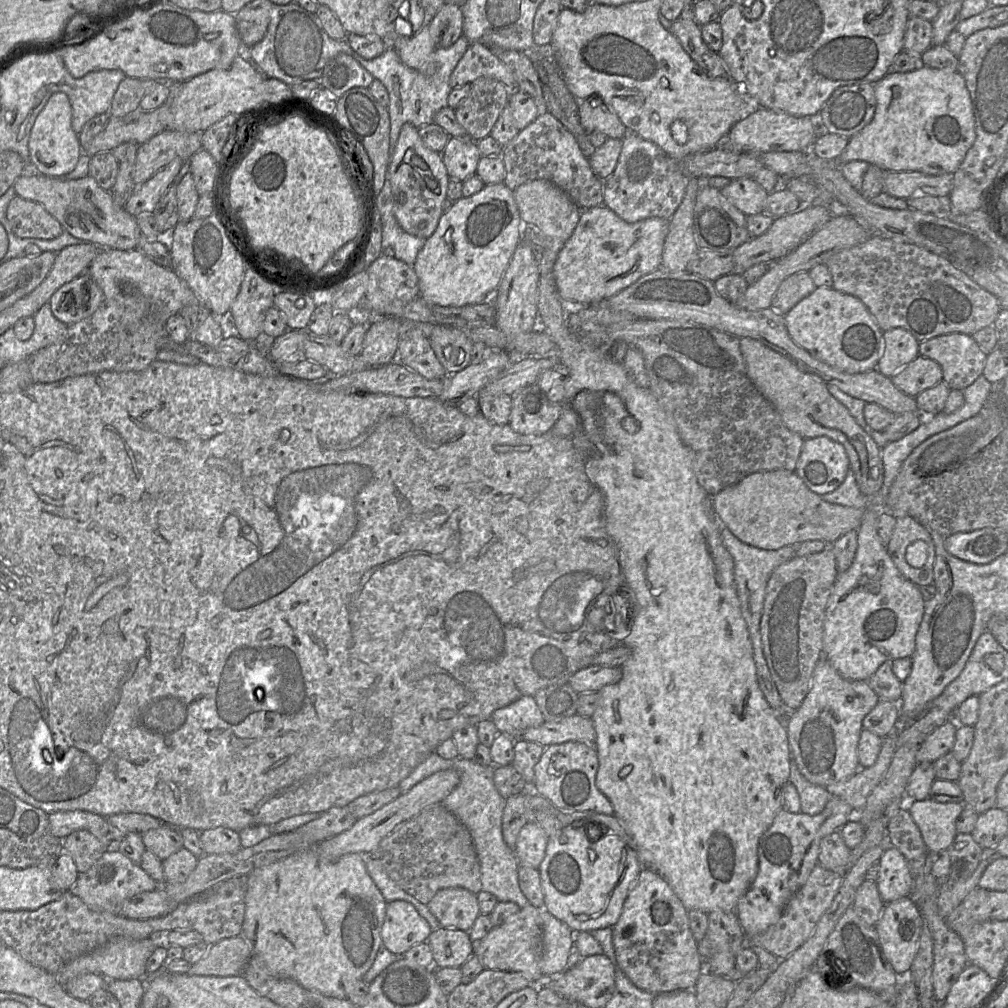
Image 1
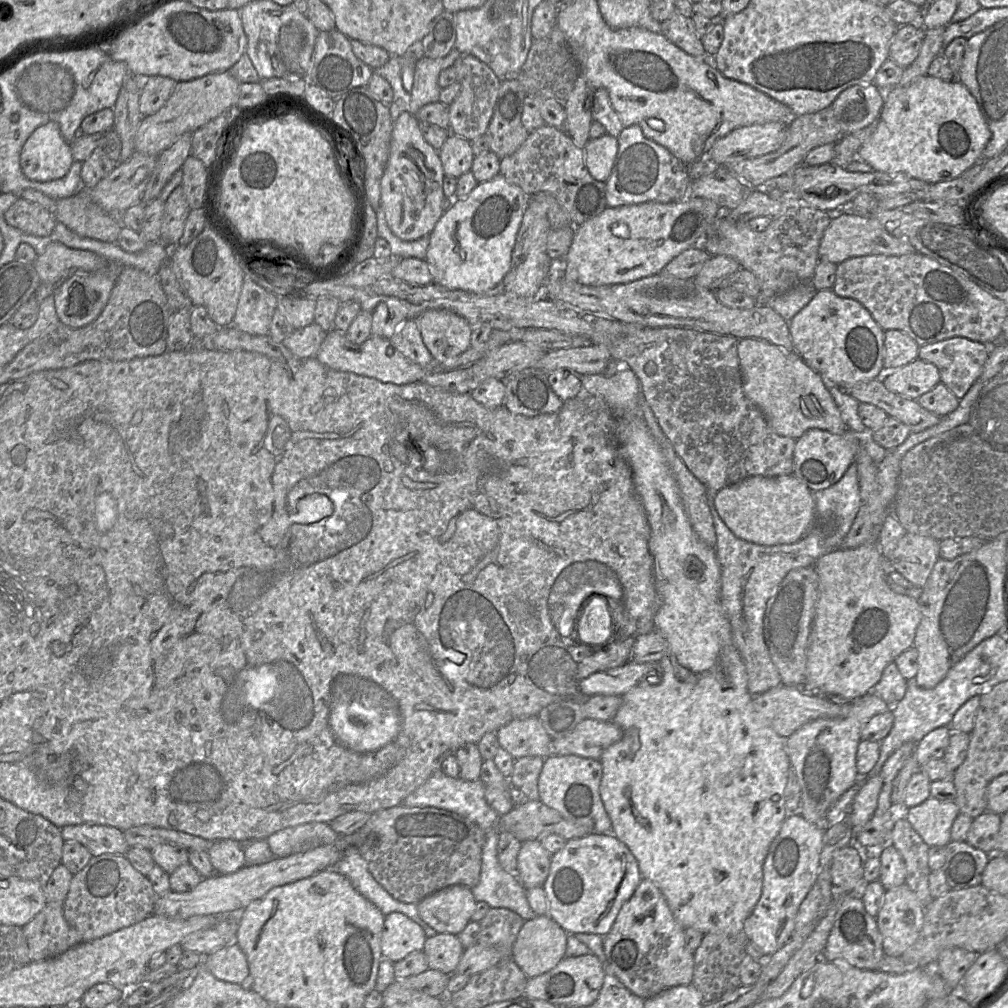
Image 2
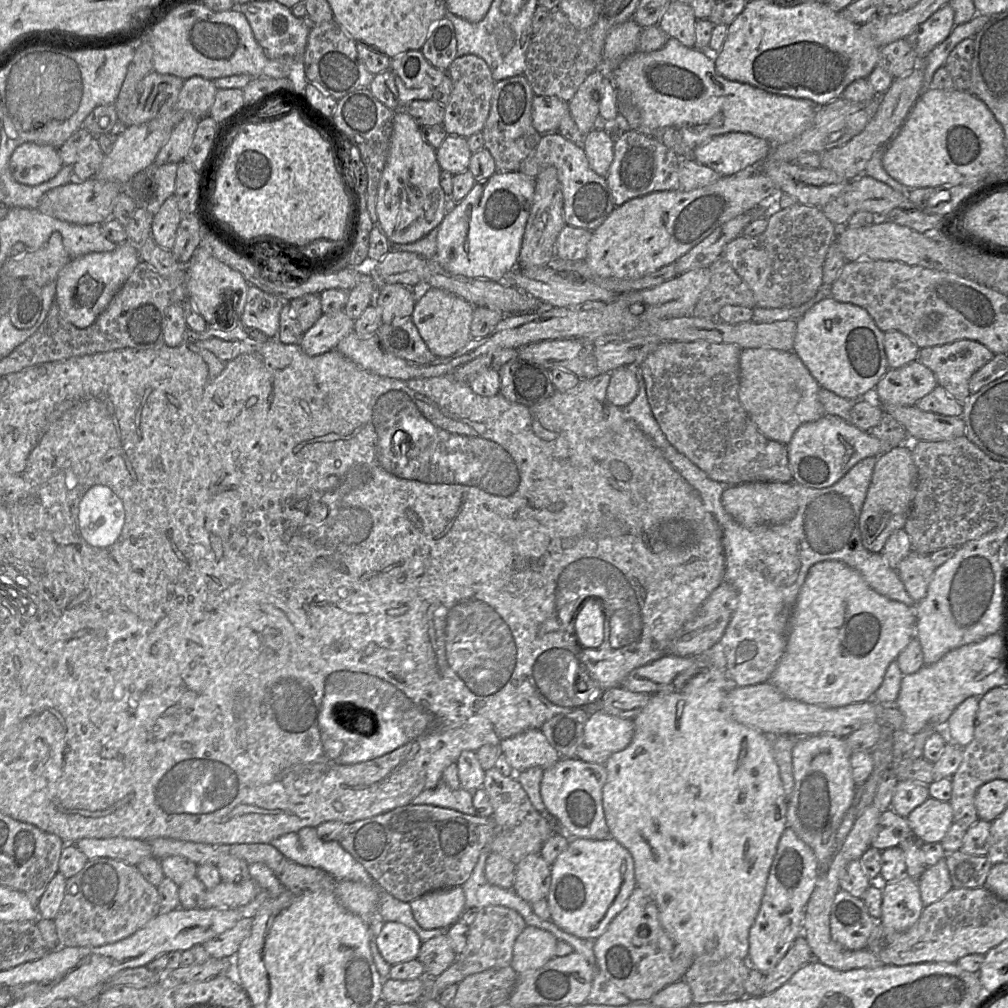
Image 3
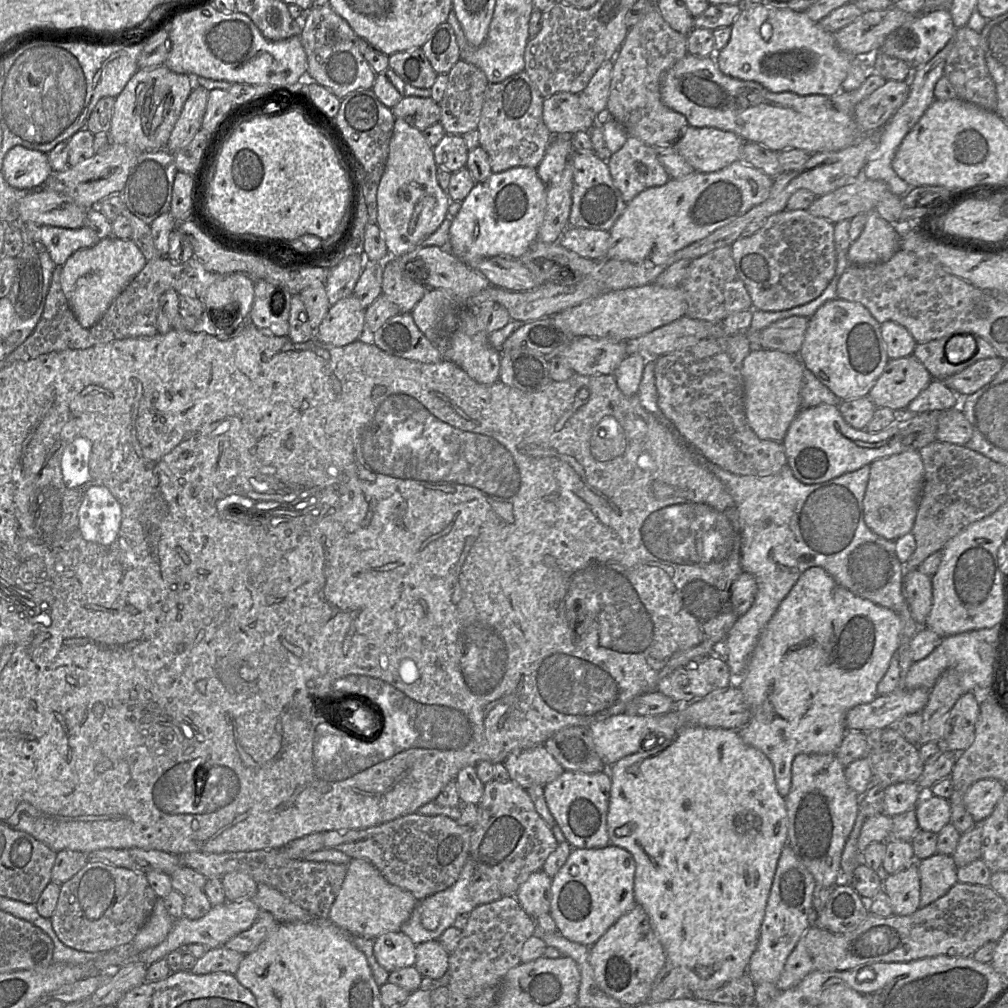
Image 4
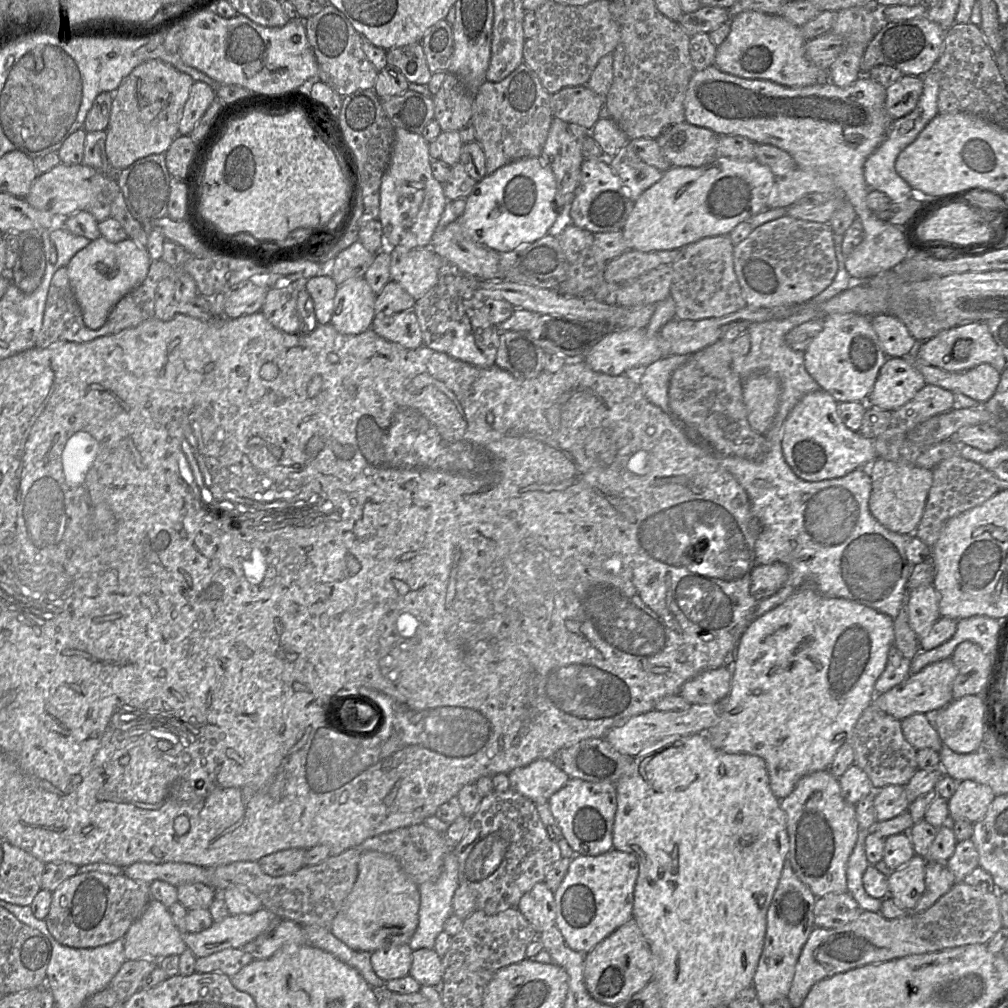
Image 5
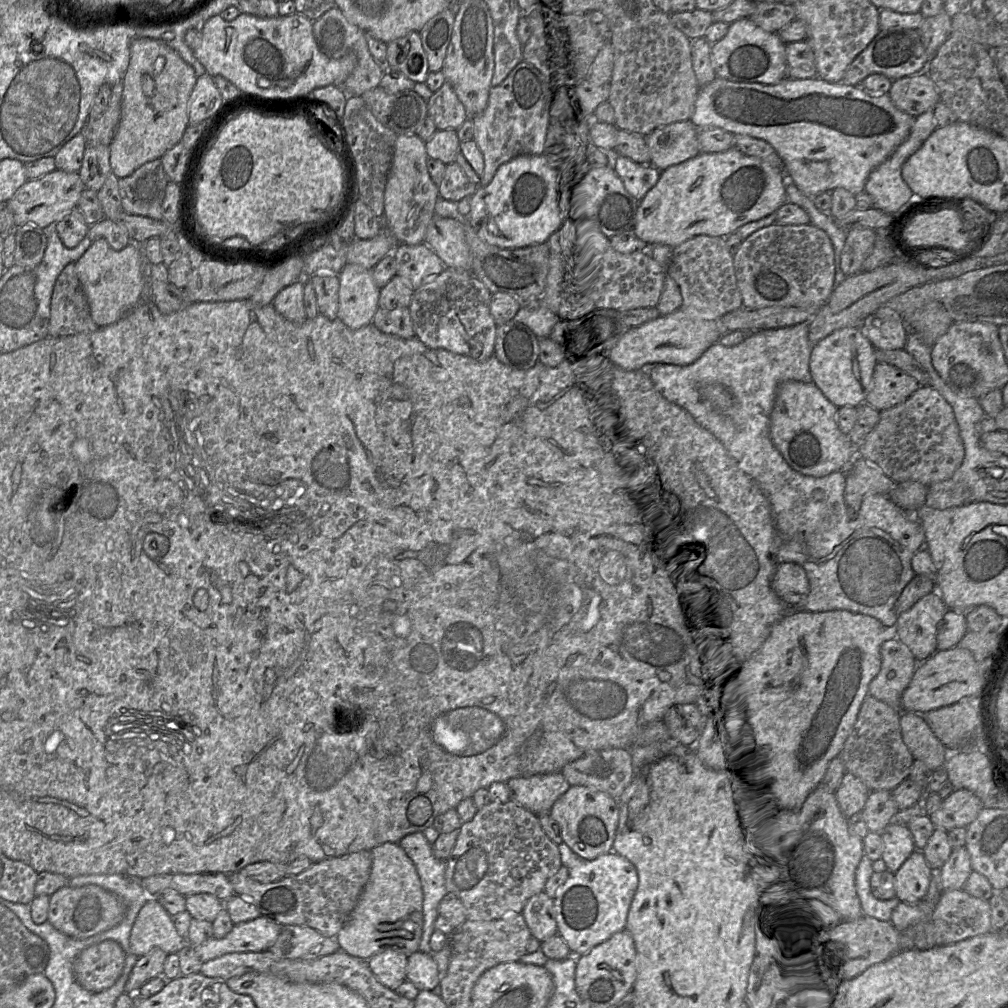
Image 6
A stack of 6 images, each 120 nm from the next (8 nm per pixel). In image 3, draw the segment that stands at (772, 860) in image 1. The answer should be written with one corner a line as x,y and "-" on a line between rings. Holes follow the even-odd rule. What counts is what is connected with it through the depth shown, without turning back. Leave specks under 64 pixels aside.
790,828
783,831
772,861
760,909
749,931
748,963
762,973
770,972
786,955
795,939
802,934
804,910
819,879
819,863
813,850

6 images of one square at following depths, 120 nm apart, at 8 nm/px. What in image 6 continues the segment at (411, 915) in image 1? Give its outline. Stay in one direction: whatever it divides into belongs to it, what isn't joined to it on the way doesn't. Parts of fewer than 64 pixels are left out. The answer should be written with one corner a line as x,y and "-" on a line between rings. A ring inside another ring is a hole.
387,950
373,955
368,965
380,983
395,991
406,980
407,960
406,954

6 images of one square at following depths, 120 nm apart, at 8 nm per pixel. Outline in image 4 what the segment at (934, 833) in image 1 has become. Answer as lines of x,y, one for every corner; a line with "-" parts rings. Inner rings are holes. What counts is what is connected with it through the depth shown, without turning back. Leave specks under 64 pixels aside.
925,793
916,805
919,829
938,834
951,819
950,801

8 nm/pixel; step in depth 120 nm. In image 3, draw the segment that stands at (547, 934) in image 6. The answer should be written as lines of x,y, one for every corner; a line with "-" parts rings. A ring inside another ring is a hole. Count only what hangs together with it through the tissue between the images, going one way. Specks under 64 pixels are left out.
528,854
515,866
513,889
516,894
529,904
547,899
551,883
551,866
542,856

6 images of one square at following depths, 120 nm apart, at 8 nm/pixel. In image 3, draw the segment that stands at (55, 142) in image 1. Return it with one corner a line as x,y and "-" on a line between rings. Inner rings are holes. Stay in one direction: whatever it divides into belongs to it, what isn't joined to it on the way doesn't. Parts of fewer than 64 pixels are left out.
25,142
19,145
10,157
13,178
30,186
50,180
62,167
58,149
51,145

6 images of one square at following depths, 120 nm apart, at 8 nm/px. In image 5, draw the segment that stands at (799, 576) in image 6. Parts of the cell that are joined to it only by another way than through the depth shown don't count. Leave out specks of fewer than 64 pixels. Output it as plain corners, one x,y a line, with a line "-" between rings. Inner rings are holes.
781,563
756,565
751,572
750,592
761,601
776,593
787,581
789,569

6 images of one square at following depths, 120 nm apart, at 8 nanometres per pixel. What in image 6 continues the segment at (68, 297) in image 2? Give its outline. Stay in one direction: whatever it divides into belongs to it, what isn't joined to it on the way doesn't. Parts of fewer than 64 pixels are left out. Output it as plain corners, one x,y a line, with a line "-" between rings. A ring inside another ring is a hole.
97,239
75,262
75,271
87,298
91,318
99,327
115,323
141,302
144,288
142,251
143,243
131,241
125,248
116,251
105,239

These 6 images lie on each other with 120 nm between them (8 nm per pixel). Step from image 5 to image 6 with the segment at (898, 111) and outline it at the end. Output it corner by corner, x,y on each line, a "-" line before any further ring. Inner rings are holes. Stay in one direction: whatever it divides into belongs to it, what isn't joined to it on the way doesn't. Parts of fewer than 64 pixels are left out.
927,72
892,81
888,96
899,110
913,117
934,110
935,105
941,101
939,92

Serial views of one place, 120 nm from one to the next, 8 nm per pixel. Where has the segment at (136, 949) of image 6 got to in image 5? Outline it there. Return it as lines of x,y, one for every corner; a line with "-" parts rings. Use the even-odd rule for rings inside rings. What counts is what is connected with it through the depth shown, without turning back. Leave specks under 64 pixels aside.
151,899
124,936
125,958
137,960
162,959
172,954
179,956
187,949
182,933
172,922
166,906

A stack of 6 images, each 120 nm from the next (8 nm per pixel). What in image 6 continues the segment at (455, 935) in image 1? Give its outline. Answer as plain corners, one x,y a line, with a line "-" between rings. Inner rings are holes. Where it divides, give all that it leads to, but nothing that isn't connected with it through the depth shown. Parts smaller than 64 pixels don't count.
417,951
408,956
406,980
412,982
418,990
431,991
440,984
442,975
432,953

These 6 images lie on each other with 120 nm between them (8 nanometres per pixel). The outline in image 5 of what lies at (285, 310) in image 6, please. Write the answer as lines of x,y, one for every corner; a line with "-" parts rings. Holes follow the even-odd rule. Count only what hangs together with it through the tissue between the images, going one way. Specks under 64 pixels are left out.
282,283
272,287
265,298
261,312
276,328
288,334
301,333
297,298
303,283

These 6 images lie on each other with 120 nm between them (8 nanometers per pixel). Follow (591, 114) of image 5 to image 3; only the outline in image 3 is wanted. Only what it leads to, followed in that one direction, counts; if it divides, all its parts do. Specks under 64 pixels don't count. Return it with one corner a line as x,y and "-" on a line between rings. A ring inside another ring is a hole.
534,95
532,124
539,134
558,132
560,122
567,113
569,113
568,103
558,97

